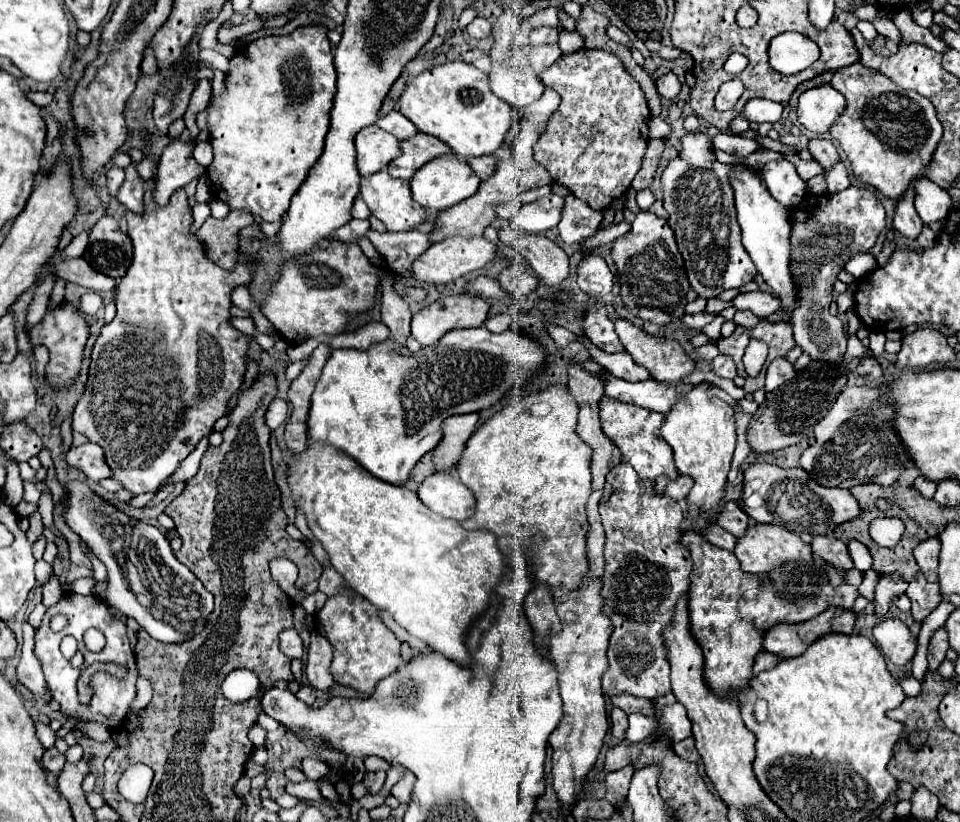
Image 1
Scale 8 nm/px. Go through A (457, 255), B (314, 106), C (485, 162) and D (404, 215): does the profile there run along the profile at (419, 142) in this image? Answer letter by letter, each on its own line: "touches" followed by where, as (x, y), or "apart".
A: apart
B: apart
C: apart
D: touches (394, 176)

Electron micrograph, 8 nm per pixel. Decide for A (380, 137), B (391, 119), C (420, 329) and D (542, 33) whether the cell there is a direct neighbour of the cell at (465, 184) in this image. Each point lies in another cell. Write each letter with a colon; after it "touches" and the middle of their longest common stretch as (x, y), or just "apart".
A: apart
B: apart
C: apart
D: apart

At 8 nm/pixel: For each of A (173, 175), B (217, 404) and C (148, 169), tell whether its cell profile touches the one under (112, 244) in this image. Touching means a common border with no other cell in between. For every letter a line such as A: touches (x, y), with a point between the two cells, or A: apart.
A: apart
B: touches (132, 256)
C: apart

